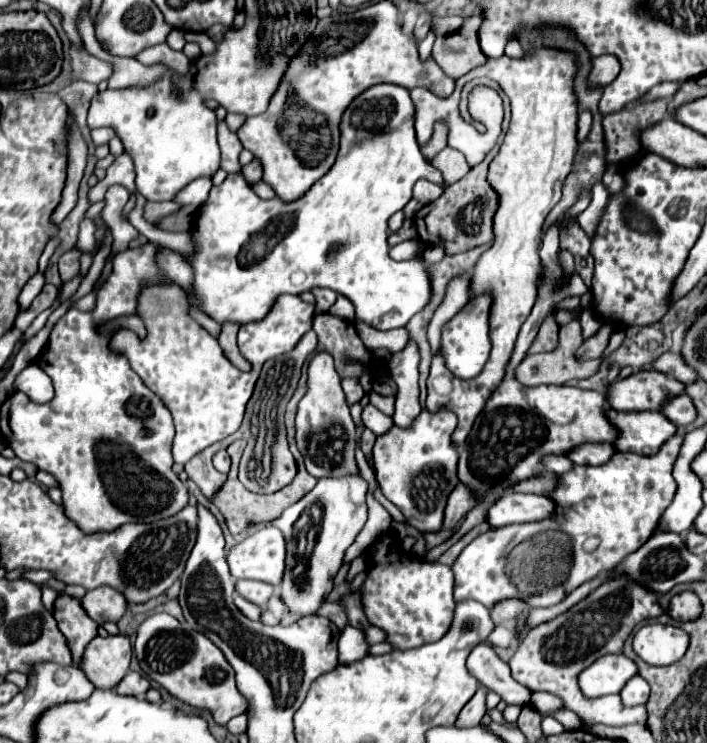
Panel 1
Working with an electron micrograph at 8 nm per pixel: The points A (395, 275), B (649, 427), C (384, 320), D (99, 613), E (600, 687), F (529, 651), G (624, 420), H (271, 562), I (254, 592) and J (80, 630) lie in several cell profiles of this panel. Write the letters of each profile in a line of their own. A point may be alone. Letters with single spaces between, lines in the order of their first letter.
A C
B G
D
E
F
H
I
J

